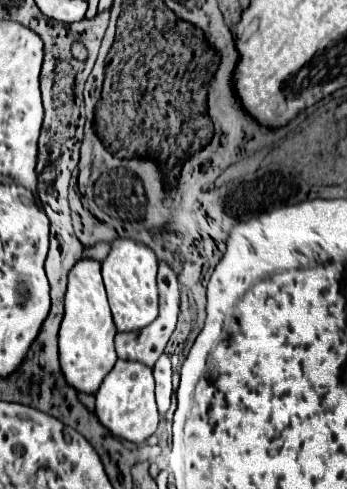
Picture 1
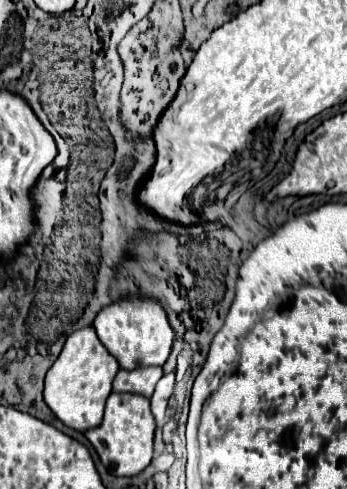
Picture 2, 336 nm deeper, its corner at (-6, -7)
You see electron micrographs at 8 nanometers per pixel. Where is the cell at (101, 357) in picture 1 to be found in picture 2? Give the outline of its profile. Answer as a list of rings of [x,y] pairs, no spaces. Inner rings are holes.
[[[83,326],[81,330],[75,330],[67,338],[59,358],[49,368],[45,378],[43,398],[47,406],[53,410],[53,414],[65,426],[75,428],[79,432],[87,432],[89,428],[95,428],[103,420],[105,402],[111,394],[111,384],[117,372],[119,372],[119,362],[101,344],[95,328]]]

